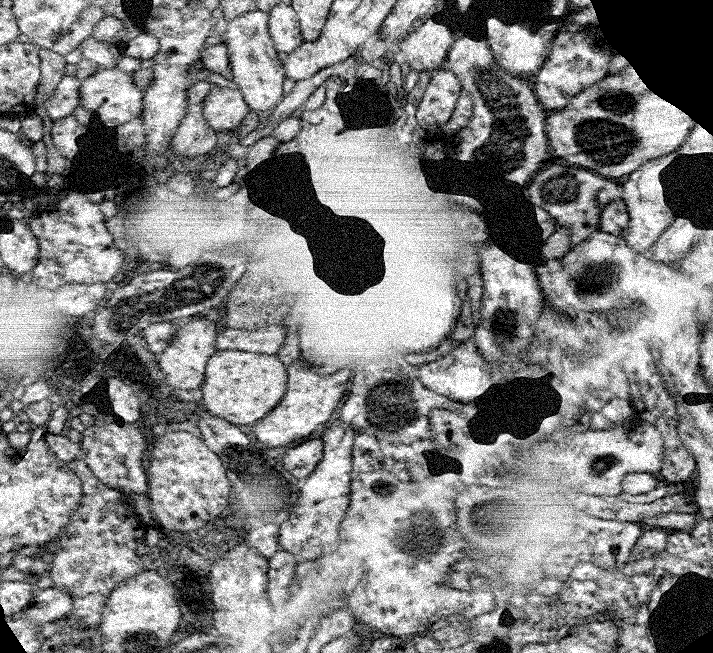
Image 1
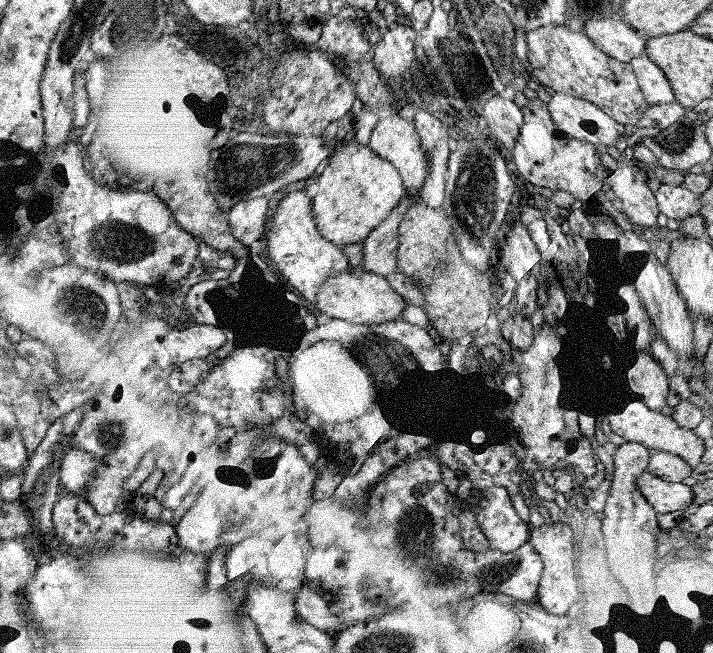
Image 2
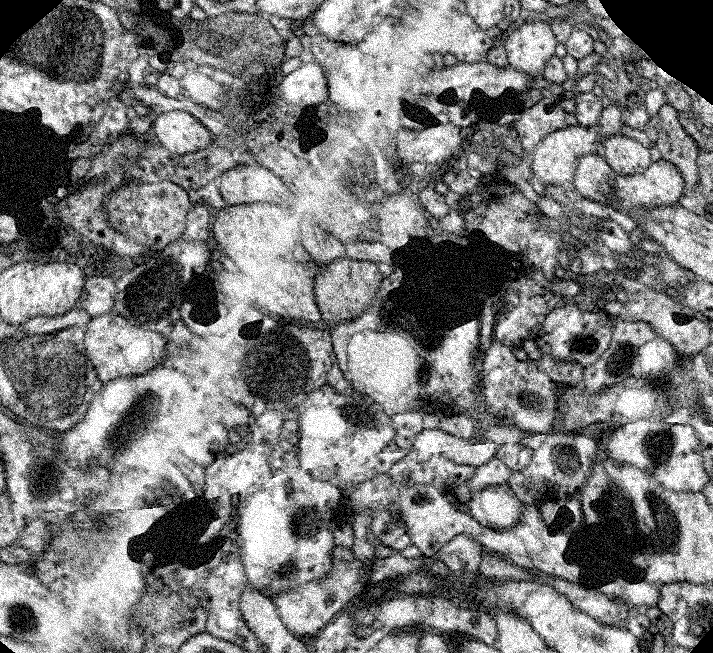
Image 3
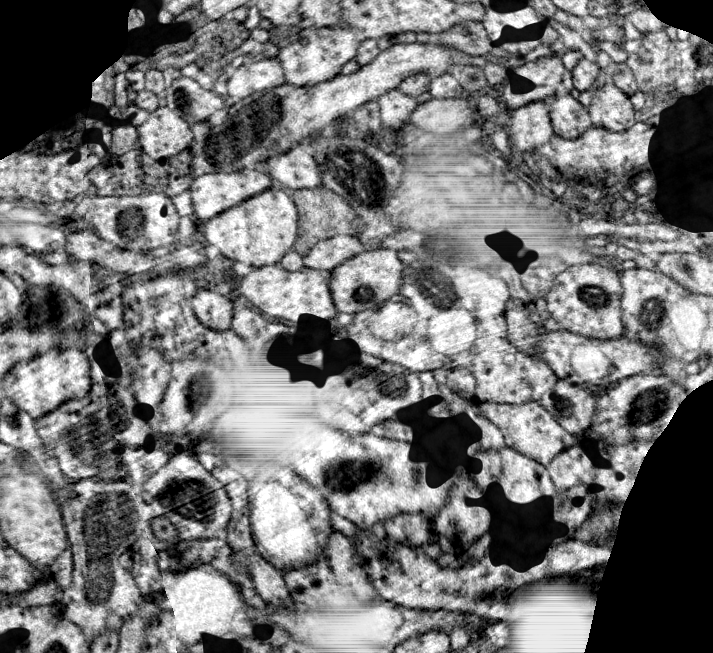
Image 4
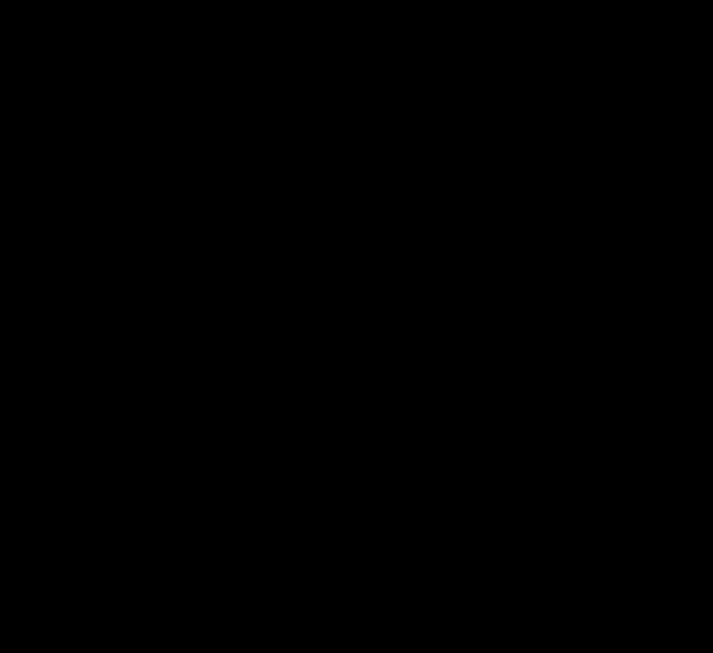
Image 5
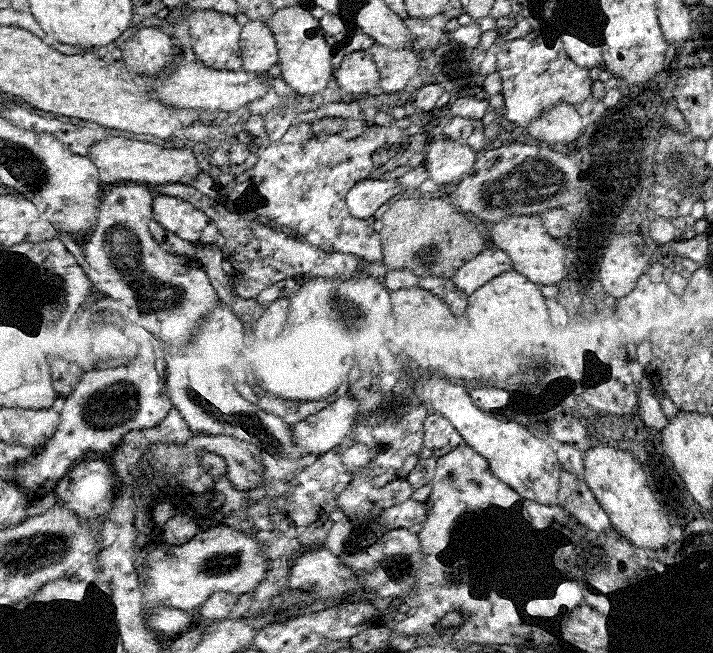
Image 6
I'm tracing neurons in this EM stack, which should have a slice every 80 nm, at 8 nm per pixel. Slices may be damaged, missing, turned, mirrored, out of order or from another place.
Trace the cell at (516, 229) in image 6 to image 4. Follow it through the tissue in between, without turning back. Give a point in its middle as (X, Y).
(214, 192)

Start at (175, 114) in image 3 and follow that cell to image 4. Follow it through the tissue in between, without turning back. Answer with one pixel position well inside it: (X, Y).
(165, 132)

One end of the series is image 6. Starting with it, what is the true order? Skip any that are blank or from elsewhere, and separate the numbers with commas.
6, 1, 2, 3, 4

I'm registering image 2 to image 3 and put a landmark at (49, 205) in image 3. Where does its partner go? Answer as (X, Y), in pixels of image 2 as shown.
(261, 27)

